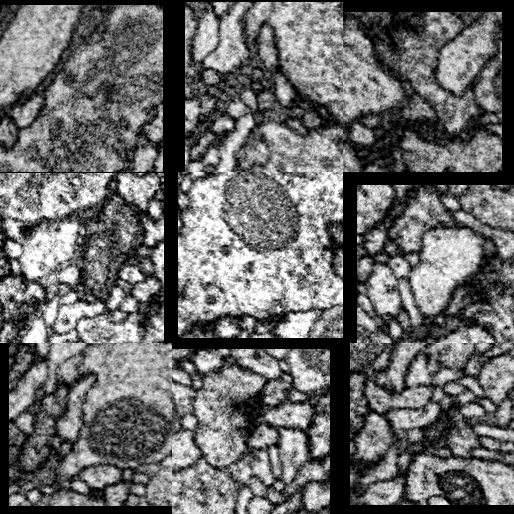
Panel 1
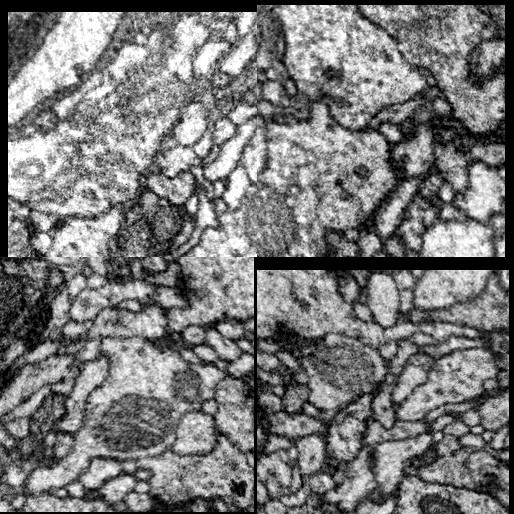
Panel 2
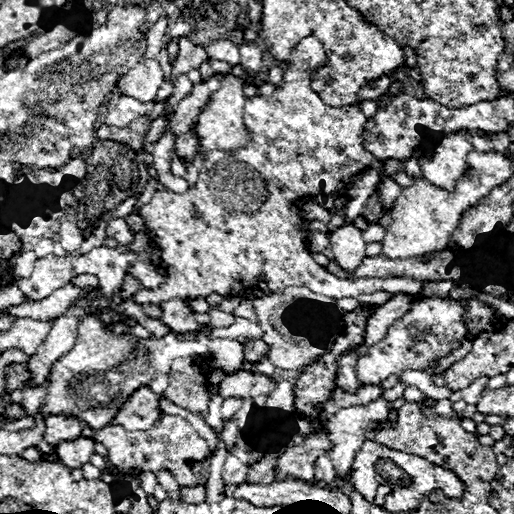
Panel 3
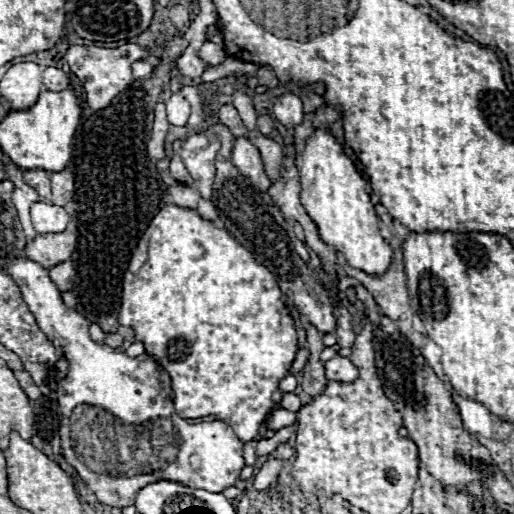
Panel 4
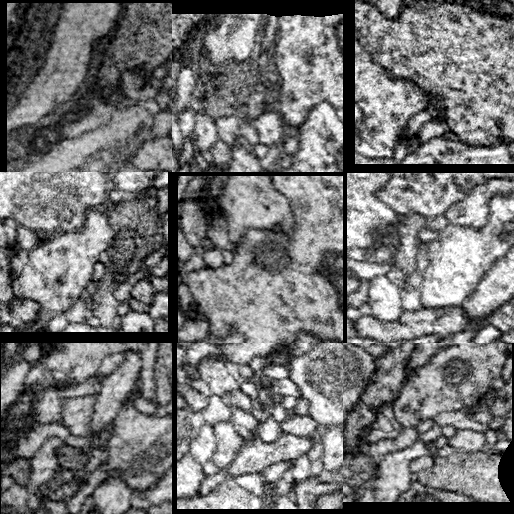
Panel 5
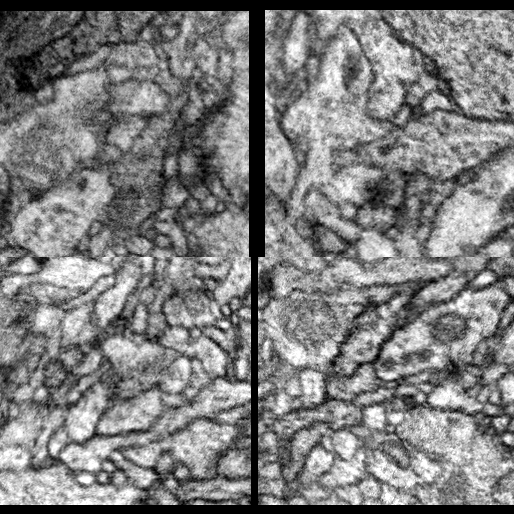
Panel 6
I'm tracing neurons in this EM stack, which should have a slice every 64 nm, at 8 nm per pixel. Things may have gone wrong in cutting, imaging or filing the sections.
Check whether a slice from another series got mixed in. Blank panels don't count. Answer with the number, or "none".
4

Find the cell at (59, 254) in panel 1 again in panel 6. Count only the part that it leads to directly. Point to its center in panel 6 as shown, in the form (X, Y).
(49, 226)

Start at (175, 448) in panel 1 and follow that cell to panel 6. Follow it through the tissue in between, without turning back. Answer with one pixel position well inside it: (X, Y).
(140, 414)

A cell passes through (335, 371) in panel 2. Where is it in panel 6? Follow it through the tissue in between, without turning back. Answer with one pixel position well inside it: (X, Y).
(304, 330)

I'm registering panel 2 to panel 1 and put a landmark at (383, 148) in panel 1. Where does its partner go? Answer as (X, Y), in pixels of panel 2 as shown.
(411, 143)

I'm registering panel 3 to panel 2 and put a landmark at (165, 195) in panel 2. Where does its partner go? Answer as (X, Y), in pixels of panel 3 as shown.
(124, 150)

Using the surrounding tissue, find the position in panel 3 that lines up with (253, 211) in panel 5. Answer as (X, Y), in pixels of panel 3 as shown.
(222, 140)

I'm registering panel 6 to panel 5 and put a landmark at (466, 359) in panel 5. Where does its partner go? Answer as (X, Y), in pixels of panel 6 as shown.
(461, 316)

